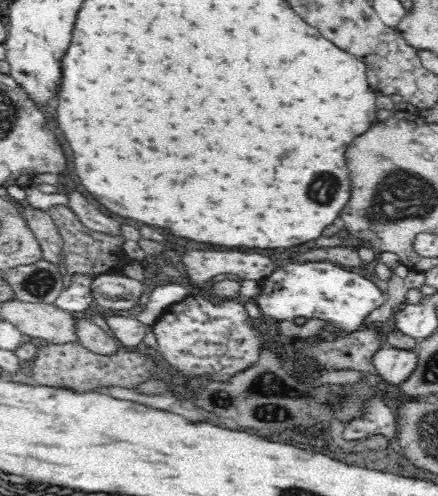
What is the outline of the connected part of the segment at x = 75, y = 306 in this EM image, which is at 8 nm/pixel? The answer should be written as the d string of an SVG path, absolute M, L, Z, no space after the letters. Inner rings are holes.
M69 273L67 275L67 285L61 291L59 299L55 301L55 305L63 311L75 313L75 311L87 311L91 307L93 299L93 283L95 283L95 275L93 273Z

